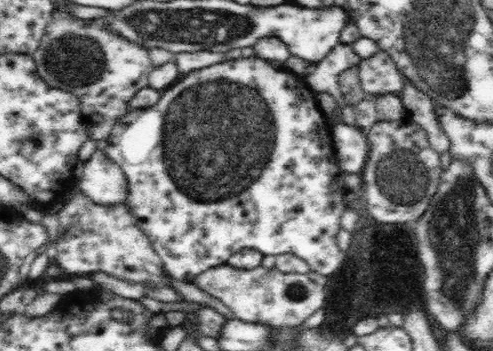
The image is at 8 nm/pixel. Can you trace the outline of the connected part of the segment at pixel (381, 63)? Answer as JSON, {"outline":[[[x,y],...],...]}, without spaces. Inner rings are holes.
{"outline":[[[384,51],[376,52],[370,59],[361,60],[357,66],[360,85],[367,99],[402,92],[406,77]]]}

